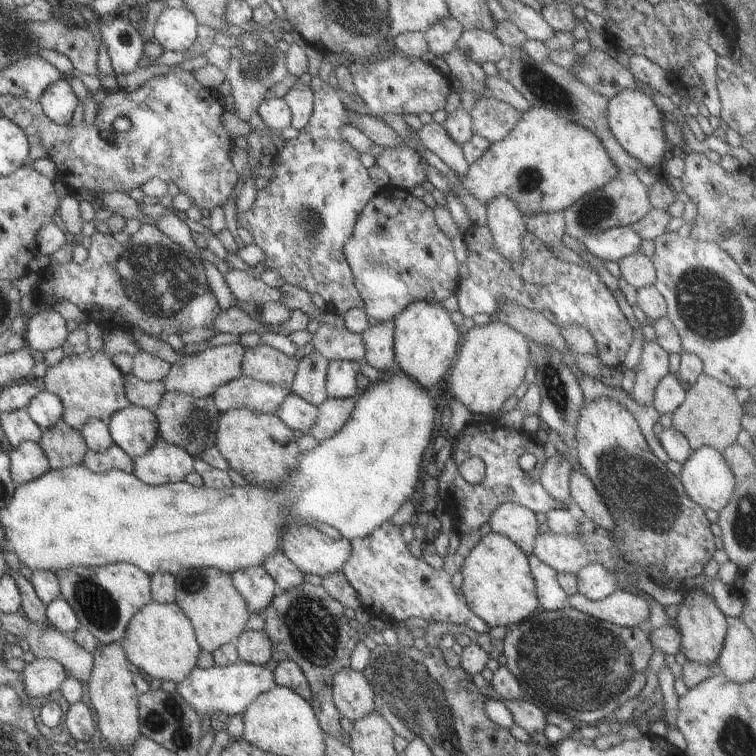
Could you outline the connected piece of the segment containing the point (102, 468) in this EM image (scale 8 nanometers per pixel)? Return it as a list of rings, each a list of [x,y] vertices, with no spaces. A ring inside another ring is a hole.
[[[113,444],[101,452],[87,449],[82,458],[82,465],[88,471],[96,473],[104,473],[111,469],[125,471],[127,474],[132,472],[132,458]]]

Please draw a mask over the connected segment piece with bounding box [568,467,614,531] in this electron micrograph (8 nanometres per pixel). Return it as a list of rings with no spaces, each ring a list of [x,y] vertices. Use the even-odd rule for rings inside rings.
[[[577,467],[569,475],[568,491],[579,513],[583,513],[606,531],[614,528],[611,513],[600,499],[594,484]]]

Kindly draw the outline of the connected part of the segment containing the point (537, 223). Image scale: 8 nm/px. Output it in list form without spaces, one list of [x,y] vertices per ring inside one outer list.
[[[547,211],[525,215],[526,232],[538,238],[543,244],[558,244],[564,232],[564,216],[561,211]]]

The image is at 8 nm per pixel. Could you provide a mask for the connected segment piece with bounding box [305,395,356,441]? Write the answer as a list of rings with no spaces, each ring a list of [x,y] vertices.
[[[355,395],[340,399],[327,397],[318,404],[318,415],[305,435],[313,436],[318,441],[333,436],[348,419],[355,401]]]

